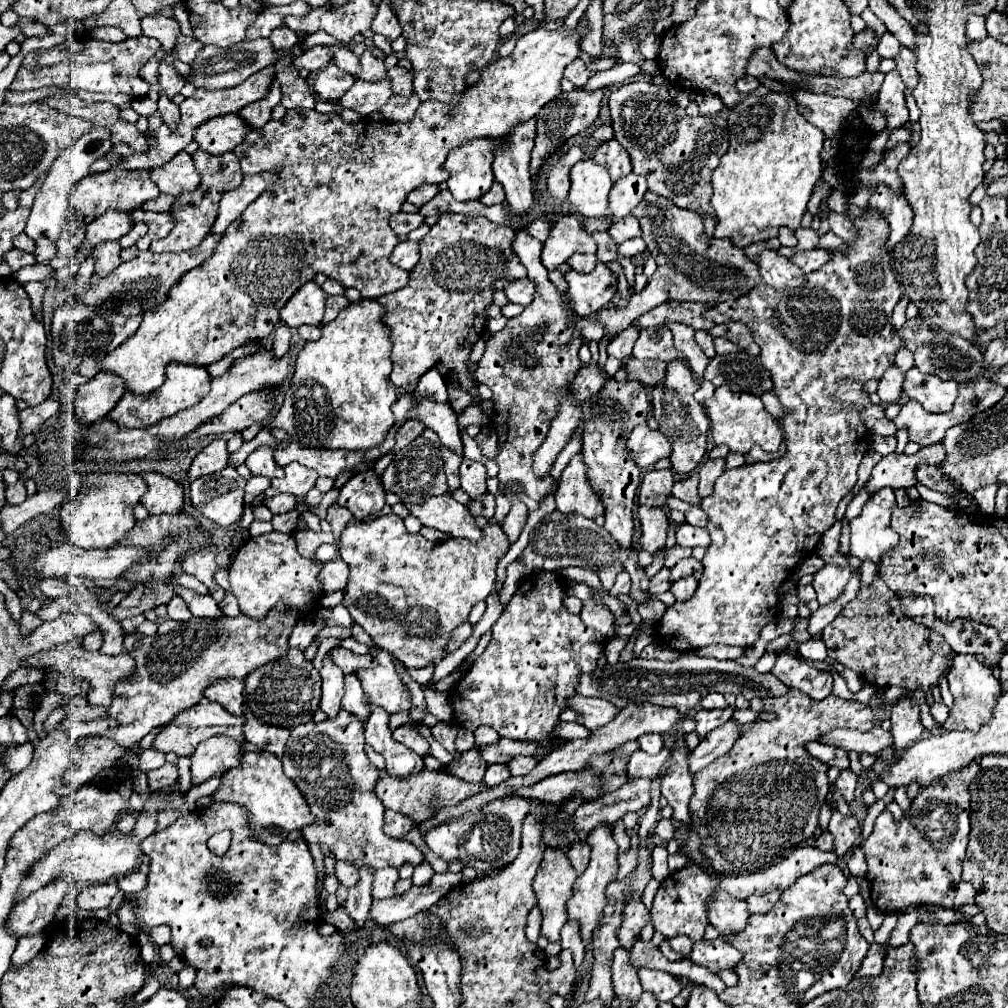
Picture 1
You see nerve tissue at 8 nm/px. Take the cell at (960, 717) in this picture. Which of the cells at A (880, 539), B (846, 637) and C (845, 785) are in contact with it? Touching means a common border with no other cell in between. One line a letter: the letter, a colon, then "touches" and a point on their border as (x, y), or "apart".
A: apart
B: touches (949, 668)
C: apart

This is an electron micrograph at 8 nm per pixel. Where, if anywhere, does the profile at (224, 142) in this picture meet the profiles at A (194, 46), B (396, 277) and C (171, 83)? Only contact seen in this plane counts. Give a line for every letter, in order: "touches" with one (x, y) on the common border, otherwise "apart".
A: apart
B: touches (243, 140)
C: apart

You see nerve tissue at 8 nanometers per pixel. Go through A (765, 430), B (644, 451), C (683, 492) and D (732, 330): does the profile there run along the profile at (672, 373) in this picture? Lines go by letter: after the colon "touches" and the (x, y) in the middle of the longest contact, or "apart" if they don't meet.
A: touches (706, 416)
B: touches (667, 439)
C: touches (687, 474)
D: apart

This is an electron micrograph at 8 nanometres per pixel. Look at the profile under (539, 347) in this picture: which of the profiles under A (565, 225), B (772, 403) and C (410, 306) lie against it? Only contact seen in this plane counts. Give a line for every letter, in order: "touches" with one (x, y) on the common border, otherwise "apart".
A: touches (541, 258)
B: apart
C: touches (517, 254)

